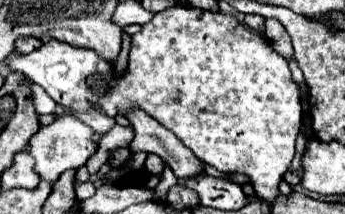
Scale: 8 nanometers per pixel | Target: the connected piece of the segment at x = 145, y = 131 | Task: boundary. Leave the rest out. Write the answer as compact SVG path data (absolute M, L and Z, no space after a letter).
M131 107L125 117L135 129L135 139L131 143L133 153L145 151L159 155L165 163L169 163L179 179L193 177L203 171L203 165L193 155L193 151L187 149L171 131L161 127L161 123L157 123L151 115L145 115L145 111Z

